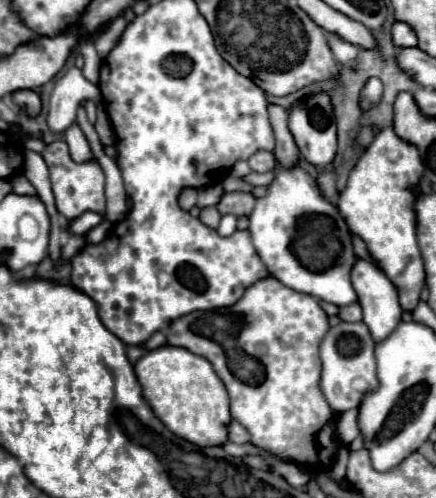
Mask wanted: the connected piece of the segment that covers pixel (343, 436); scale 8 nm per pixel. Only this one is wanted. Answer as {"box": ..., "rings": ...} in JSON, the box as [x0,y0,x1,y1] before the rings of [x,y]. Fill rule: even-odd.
{"box":[336,409,358,445],"rings":[[[350,409],[350,411],[338,415],[338,421],[336,421],[336,433],[338,433],[338,437],[340,437],[340,443],[344,443],[344,445],[348,445],[352,439],[358,437],[356,415],[358,415],[358,409]]]}

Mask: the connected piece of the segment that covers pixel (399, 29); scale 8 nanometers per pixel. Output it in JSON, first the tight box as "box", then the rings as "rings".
{"box":[392,21,418,47],"rings":[[[396,21],[392,27],[392,41],[398,47],[416,47],[418,45],[418,37],[414,33],[414,29],[404,23],[404,21]]]}

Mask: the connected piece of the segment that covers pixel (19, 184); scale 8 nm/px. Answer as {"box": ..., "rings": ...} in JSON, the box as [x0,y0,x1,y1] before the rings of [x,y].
{"box":[12,174,37,195],"rings":[[[23,174],[12,180],[12,192],[19,195],[37,195],[35,188]]]}

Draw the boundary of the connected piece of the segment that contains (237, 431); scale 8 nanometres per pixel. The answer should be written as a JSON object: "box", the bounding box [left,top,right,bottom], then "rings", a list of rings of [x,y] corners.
{"box":[228,421,250,443],"rings":[[[232,421],[232,423],[230,423],[228,437],[230,437],[232,443],[250,443],[250,433],[248,433],[248,429],[246,429],[242,423],[238,423],[238,421]]]}

